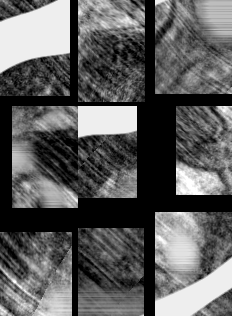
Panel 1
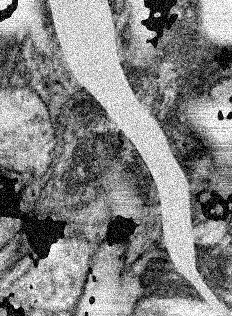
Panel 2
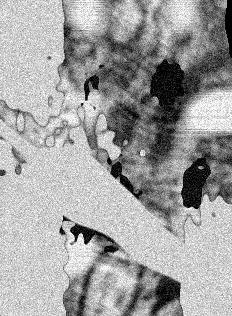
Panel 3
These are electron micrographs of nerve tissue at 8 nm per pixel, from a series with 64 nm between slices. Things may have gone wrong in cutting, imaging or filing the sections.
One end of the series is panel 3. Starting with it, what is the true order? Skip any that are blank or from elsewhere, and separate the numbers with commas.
3, 2, 1

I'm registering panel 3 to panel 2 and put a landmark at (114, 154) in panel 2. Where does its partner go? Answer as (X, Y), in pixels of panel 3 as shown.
(134, 130)

